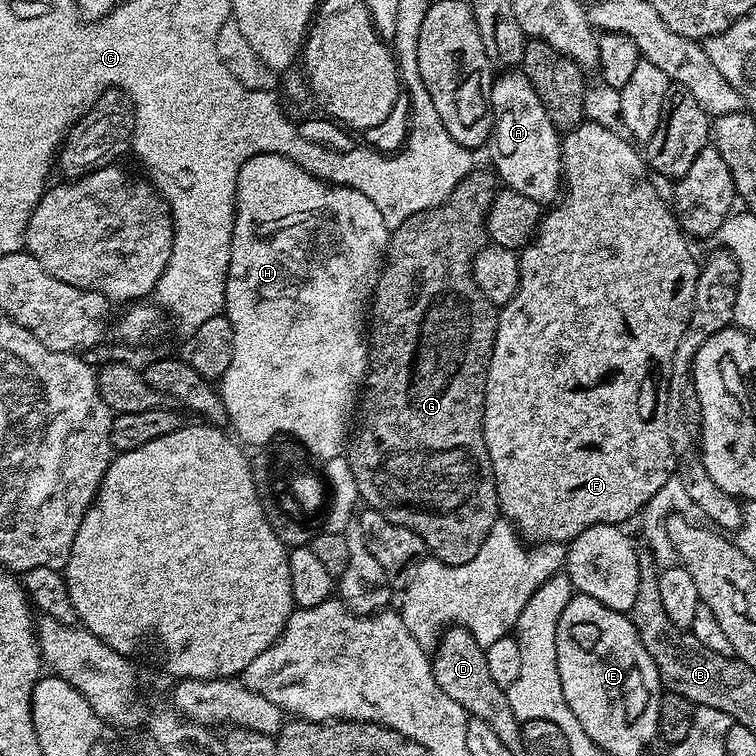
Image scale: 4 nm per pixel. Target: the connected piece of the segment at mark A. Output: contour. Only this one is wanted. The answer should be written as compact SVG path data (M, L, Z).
M504 70L492 82L492 134L488 137L486 153L492 159L499 183L505 189L512 189L518 194L532 198L541 206L552 206L557 203L562 192L562 173L564 163L560 157L561 133L552 124L546 114L546 106L542 106L542 98L530 86L530 78L526 78L523 70Z

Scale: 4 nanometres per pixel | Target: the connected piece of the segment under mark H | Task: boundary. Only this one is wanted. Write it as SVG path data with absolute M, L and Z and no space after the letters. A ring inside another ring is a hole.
M277 152L258 154L240 167L236 183L236 217L232 231L232 253L224 291L224 312L234 330L234 358L230 358L230 370L226 370L224 377L218 381L218 391L226 406L231 431L245 445L264 446L280 437L291 438L307 448L309 453L320 462L339 456L345 451L350 421L361 399L362 385L368 375L369 341L366 339L366 309L373 299L380 272L384 269L389 239L390 230L378 206L374 206L374 202L370 202L370 198L366 198L366 194L358 190L341 188L339 184L329 184L326 180L318 180L306 170L302 170L302 166L298 166L290 158Z

